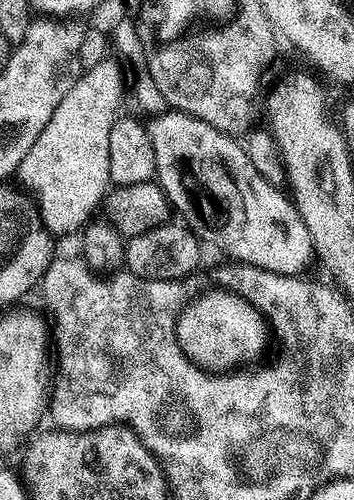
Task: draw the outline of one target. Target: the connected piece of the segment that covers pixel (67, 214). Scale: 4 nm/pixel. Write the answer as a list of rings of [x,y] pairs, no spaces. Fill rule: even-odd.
[[[105,58],[94,67],[85,69],[78,77],[66,98],[55,107],[51,120],[44,127],[42,134],[35,139],[31,150],[24,156],[17,175],[34,194],[38,202],[41,221],[49,232],[60,235],[75,229],[80,230],[93,216],[92,213],[104,202],[105,194],[111,187],[110,179],[110,135],[120,110],[119,105],[127,81],[123,77],[120,65],[114,60]]]

